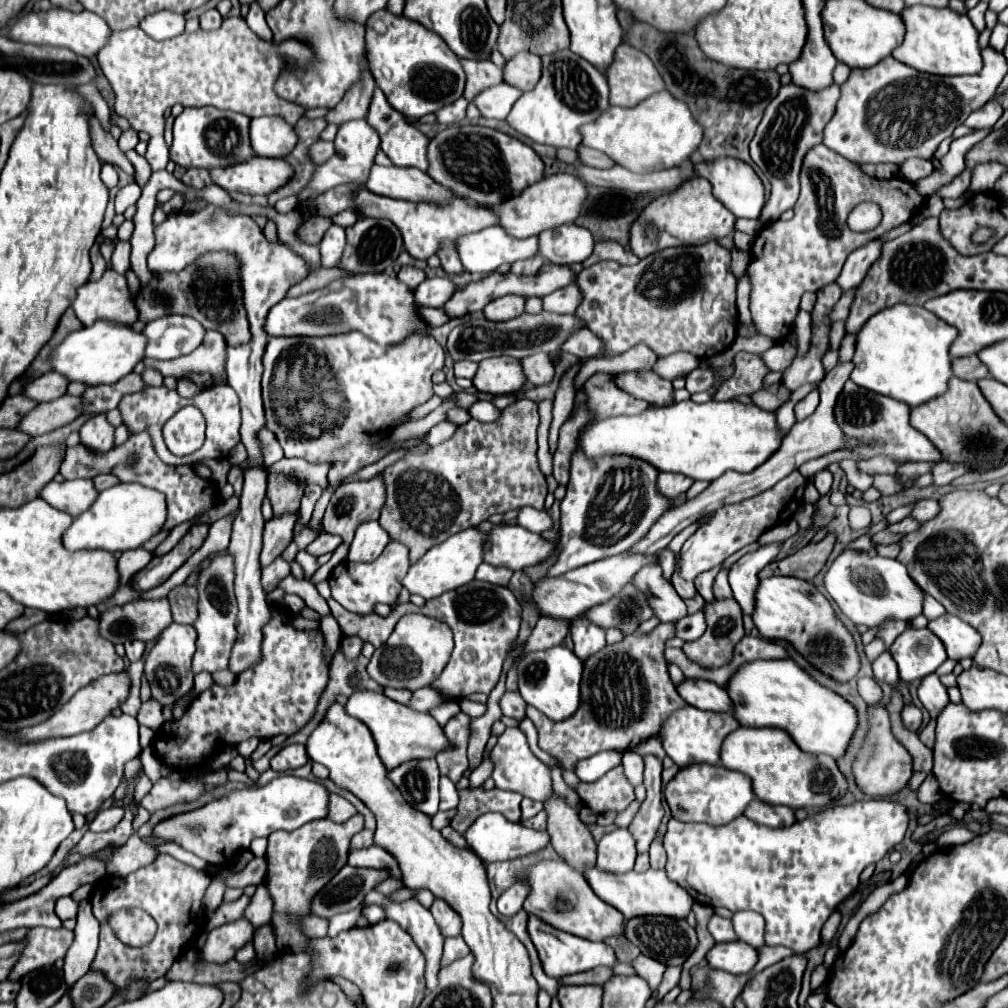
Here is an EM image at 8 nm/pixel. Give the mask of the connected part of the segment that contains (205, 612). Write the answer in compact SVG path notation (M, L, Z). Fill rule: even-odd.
M230 555L226 557L212 557L212 565L204 571L200 571L200 581L198 581L198 621L194 623L194 629L198 633L196 641L196 653L192 661L192 671L194 675L206 671L210 675L228 669L230 663L230 653L232 647L238 639L236 631L236 615L238 615L238 605L234 597L234 559Z

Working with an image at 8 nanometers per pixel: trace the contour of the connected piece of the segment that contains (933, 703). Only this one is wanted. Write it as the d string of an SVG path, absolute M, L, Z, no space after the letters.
M936 673L922 679L922 683L918 687L918 697L920 697L922 705L928 709L930 717L936 717L948 705L946 687L942 685L942 681Z

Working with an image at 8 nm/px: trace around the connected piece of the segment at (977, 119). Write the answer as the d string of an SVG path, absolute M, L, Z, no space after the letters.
M990 99L984 107L976 109L974 113L970 113L970 117L964 121L966 127L970 129L982 129L982 127L992 127L1002 115L1002 107L1000 103L996 103L994 99Z

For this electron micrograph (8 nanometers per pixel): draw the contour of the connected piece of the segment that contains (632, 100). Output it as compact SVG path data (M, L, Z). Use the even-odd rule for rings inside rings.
M622 43L616 49L606 79L610 85L610 103L620 107L636 107L636 103L642 103L650 95L666 89L648 55L628 43Z

